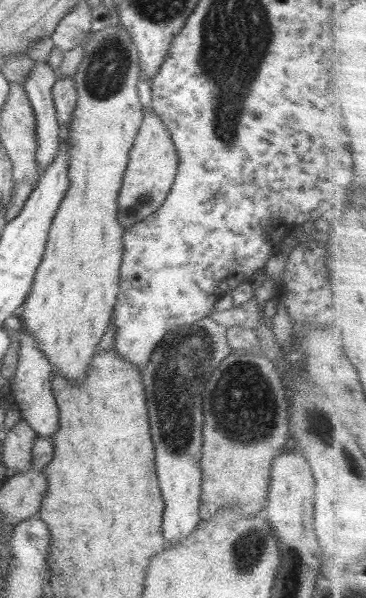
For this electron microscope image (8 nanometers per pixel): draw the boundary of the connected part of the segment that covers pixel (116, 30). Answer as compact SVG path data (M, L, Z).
M111 25L87 36L83 43L84 59L73 75L78 99L69 121L67 174L70 183L54 216L45 253L24 301L22 315L26 329L35 337L53 371L73 384L84 381L98 343L113 317L119 293L122 235L125 231L117 218L118 194L129 162L129 151L144 117L136 88L141 77L139 55L130 33L122 26Z

